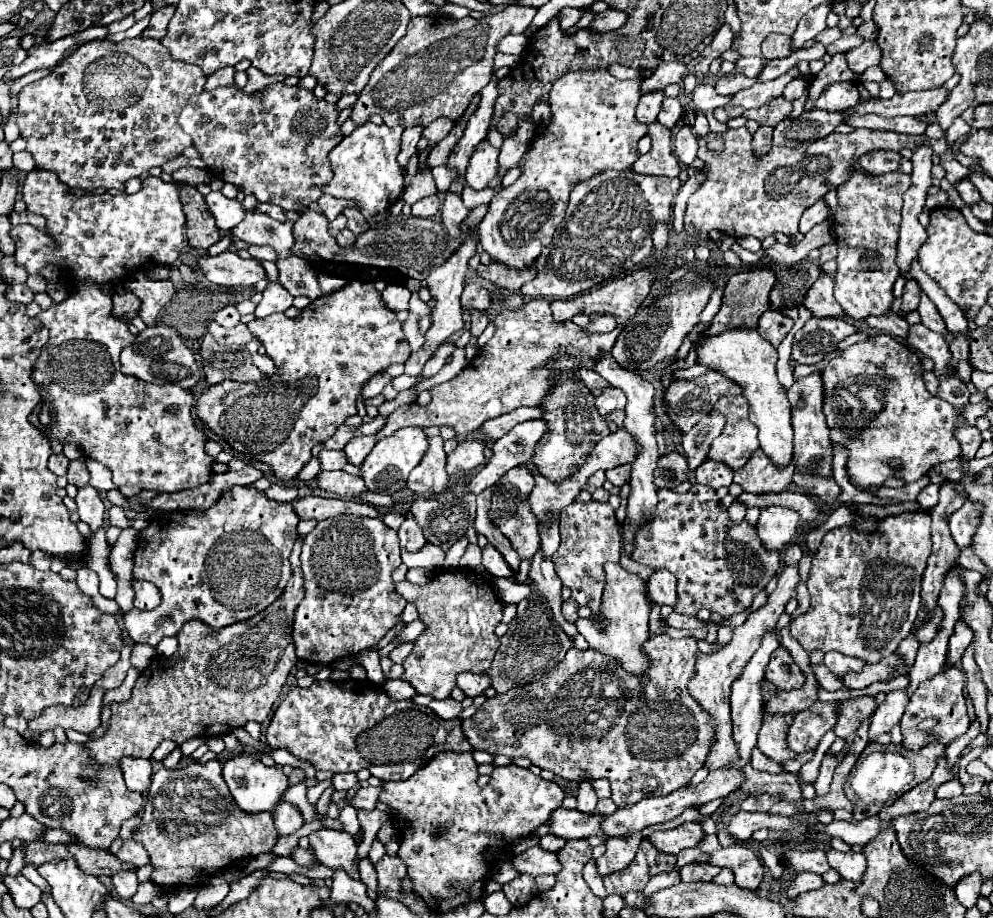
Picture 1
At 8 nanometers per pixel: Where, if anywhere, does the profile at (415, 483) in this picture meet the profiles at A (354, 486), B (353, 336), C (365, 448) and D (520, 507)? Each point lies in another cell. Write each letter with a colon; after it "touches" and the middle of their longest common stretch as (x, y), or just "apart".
A: apart
B: apart
C: apart
D: apart

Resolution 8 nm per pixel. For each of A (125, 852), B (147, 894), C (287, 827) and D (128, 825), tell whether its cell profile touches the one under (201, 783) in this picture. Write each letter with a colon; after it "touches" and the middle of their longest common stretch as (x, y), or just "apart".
A: touches (143, 847)
B: touches (156, 884)
C: touches (274, 823)
D: touches (136, 825)

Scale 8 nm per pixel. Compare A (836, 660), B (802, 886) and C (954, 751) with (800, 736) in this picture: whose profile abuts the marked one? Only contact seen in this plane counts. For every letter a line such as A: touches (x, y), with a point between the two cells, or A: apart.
A: apart
B: apart
C: apart

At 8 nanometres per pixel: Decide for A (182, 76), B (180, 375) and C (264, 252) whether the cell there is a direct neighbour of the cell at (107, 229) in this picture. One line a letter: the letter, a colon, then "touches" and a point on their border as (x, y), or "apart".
A: touches (55, 173)
B: touches (144, 379)
C: apart

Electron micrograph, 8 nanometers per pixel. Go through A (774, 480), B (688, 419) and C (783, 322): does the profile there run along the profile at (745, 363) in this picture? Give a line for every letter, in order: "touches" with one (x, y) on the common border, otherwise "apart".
A: touches (773, 460)
B: touches (727, 379)
C: touches (765, 339)

